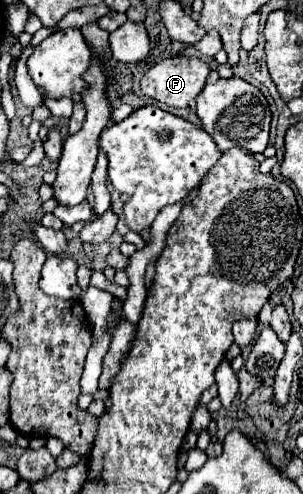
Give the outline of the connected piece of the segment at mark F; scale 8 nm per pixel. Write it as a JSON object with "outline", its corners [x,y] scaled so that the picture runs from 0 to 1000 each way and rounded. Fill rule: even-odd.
{"outline":[[[581,111],[561,119],[541,119],[528,128],[515,128],[508,136],[495,136],[475,156],[462,160],[462,180],[482,196],[502,196],[554,217],[627,217],[640,209],[640,200],[660,192],[660,184],[680,172],[680,156],[686,156],[693,140],[680,132],[673,119],[660,115],[607,115],[607,111]]]}

